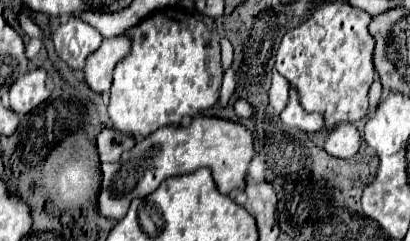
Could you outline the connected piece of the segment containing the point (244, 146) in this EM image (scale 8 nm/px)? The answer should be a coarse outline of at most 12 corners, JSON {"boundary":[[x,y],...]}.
{"boundary":[[196,116],[102,164],[100,210],[120,220],[162,180],[212,168],[222,194],[246,182],[252,132]]}

